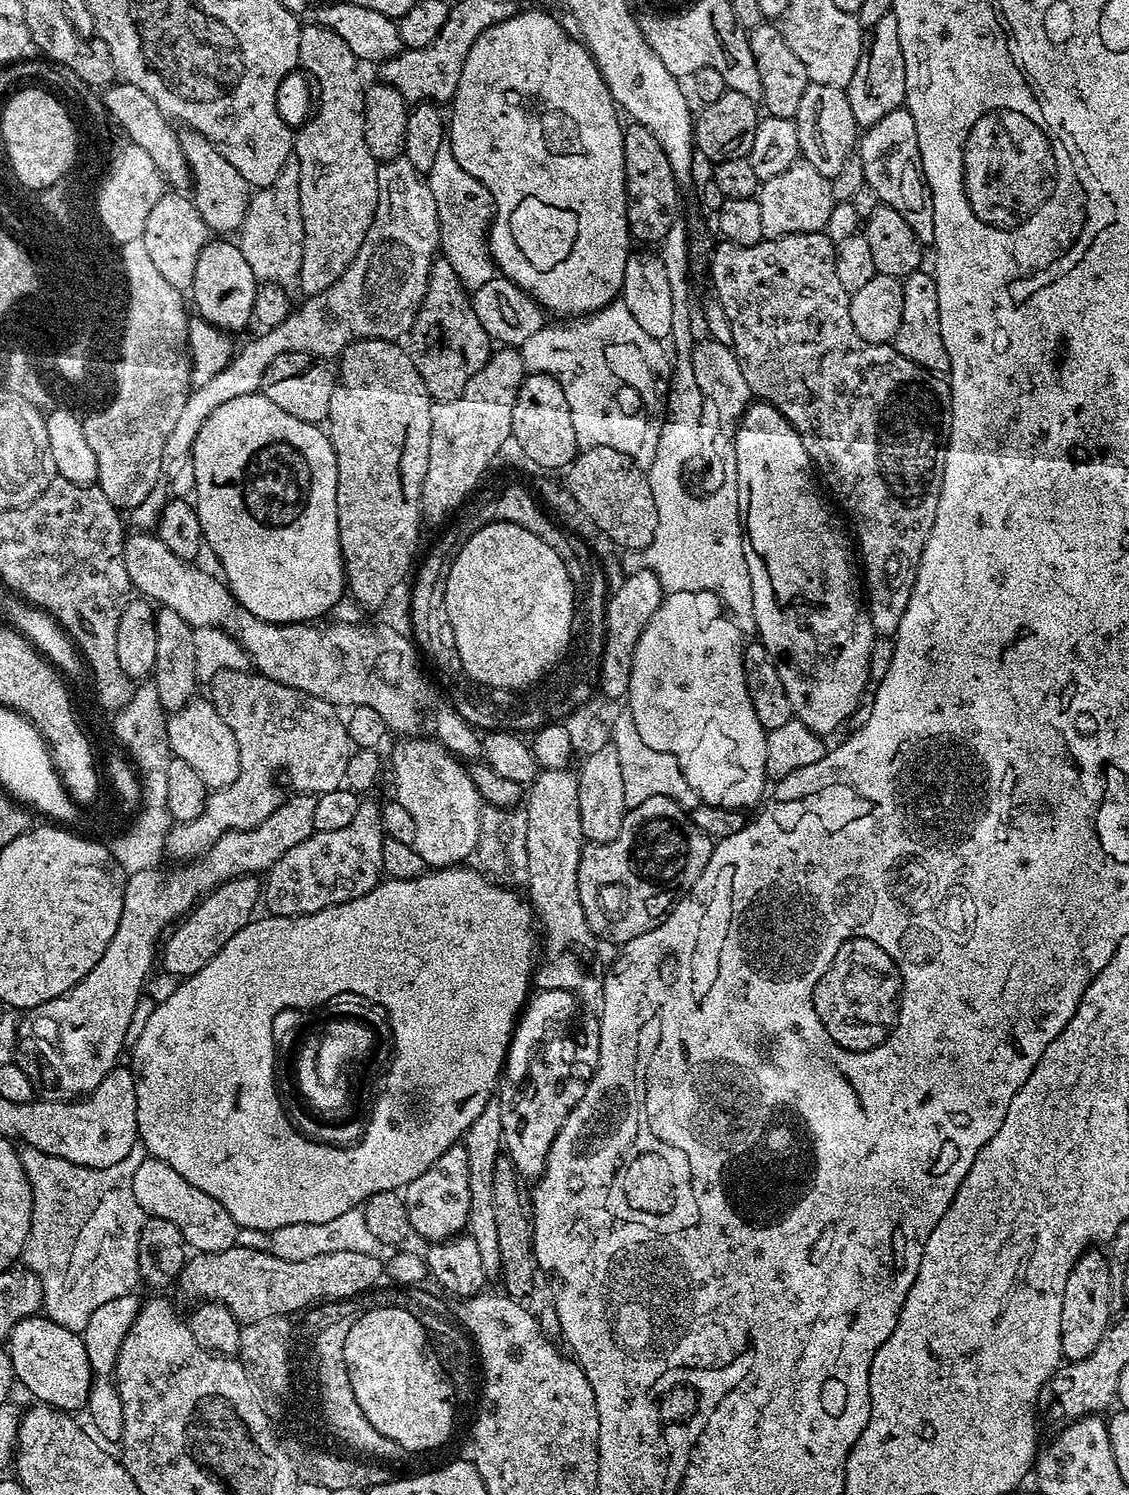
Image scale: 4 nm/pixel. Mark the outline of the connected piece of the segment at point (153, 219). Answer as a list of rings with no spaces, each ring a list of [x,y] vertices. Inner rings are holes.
[[[165,194],[154,202],[154,210],[150,210],[146,217],[140,240],[146,246],[146,254],[150,256],[150,262],[154,262],[158,274],[162,274],[162,278],[166,278],[166,282],[177,290],[188,290],[192,286],[198,254],[210,239],[210,230],[187,195],[172,195],[176,196]]]

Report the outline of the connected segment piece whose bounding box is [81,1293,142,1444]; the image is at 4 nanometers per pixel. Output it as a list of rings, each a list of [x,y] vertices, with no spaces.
[[[128,1293],[122,1295],[121,1298],[114,1298],[113,1301],[106,1302],[105,1305],[98,1306],[81,1333],[93,1372],[93,1384],[86,1408],[92,1414],[95,1433],[108,1444],[111,1444],[110,1442],[119,1443],[124,1436],[121,1396],[113,1380],[122,1342],[125,1341],[130,1326],[134,1324],[137,1314],[140,1313],[142,1300],[141,1297],[138,1297],[137,1293]]]

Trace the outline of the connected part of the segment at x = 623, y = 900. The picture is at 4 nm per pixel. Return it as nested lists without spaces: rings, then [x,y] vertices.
[[[661,796],[646,798],[646,802],[639,804],[634,814],[622,822],[618,838],[610,842],[585,843],[578,862],[578,898],[593,936],[623,946],[630,938],[638,938],[638,934],[655,928],[672,911],[681,893],[691,888],[700,876],[712,853],[713,843],[713,837],[699,829],[678,802]]]

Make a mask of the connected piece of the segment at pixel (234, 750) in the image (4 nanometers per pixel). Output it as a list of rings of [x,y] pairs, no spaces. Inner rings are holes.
[[[193,698],[168,716],[168,741],[175,759],[190,762],[198,770],[210,790],[225,788],[238,778],[238,742],[234,742],[234,730],[222,722],[222,714],[213,706],[211,699]]]

